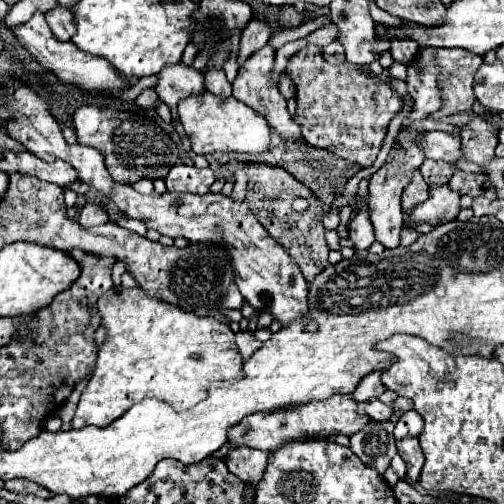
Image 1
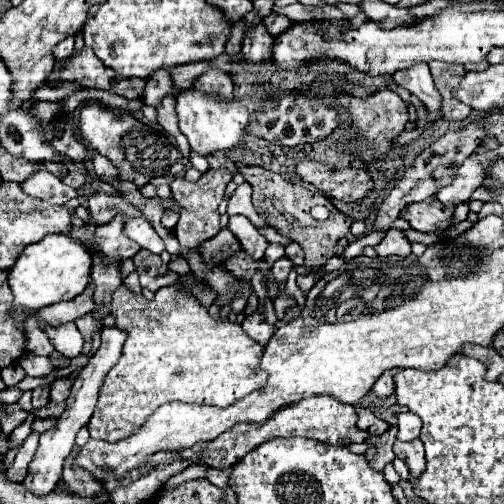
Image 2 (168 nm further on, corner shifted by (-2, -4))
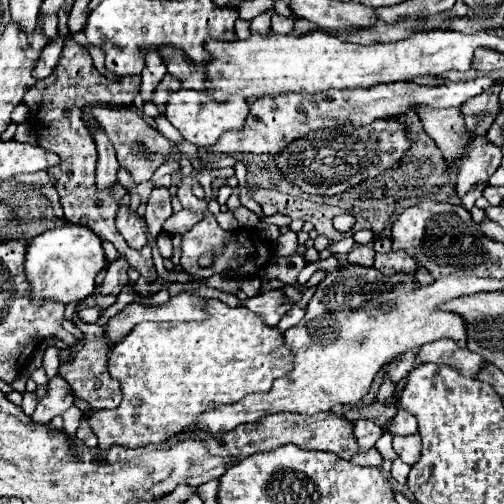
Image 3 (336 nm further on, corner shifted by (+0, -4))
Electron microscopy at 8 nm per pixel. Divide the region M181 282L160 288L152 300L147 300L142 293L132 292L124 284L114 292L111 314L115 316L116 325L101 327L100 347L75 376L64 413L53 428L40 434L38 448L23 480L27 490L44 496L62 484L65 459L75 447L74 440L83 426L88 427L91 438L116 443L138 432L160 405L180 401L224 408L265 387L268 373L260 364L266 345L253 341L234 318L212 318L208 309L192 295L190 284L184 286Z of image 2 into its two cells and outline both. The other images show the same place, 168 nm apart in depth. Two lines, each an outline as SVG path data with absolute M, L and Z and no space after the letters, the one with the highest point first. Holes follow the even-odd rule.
M178 280L172 285L165 286L157 290L154 299L147 300L142 293L137 294L129 290L124 284L122 284L112 296L112 312L115 316L115 326L127 335L124 347L122 348L122 355L120 356L117 364L111 368L110 372L106 375L104 379L103 386L100 387L99 397L97 404L95 406L95 411L92 413L90 421L87 424L88 430L90 431L91 438L95 440L105 440L106 442L116 443L125 438L129 438L133 433L140 430L141 425L146 424L149 416L152 416L153 411L160 408L160 405L167 404L169 402L180 401L189 404L204 404L209 406L217 406L217 408L224 408L234 404L237 400L241 400L250 393L254 392L256 389L262 389L267 383L268 373L260 367L261 357L266 345L256 343L253 341L245 330L242 328L234 318L212 318L208 314L208 309L205 308L201 302L198 301L195 296L192 295L190 291L190 284L181 284L182 280Z
M116 326L101 327L102 342L100 347L89 358L90 361L84 368L80 369L80 374L75 376L71 386L71 392L65 401L66 409L53 428L40 434L40 442L32 462L28 465L28 475L23 480L24 486L37 496L47 495L52 492L57 485L62 484L63 465L66 457L75 447L75 438L78 431L83 426L87 426L99 397L100 387L103 386L104 379L111 368L117 364L122 355L127 335Z

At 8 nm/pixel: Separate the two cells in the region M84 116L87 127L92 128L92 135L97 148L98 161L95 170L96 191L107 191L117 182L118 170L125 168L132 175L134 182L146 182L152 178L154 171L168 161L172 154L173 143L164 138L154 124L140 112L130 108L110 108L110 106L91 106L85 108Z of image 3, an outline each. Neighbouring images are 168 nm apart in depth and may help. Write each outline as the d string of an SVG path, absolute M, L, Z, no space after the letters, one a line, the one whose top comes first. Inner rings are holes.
M89 105L84 110L84 116L86 122L93 122L94 126L102 130L103 135L111 142L121 168L125 168L132 175L134 182L150 180L154 171L167 162L173 152L173 143L164 138L154 124L138 111L134 112L130 108Z
M87 122L87 127L92 128L92 135L97 148L98 161L95 170L96 191L107 191L117 182L120 163L115 155L115 150L111 147L111 142L103 135L99 127L93 122Z

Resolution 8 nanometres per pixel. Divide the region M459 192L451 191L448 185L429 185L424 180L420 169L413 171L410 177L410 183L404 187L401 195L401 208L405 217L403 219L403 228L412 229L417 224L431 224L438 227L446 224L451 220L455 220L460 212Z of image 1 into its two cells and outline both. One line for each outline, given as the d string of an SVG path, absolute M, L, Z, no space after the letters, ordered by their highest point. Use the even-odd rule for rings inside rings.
M420 169L414 170L413 176L410 177L410 183L404 187L401 195L401 208L405 215L408 215L417 204L425 202L430 197L429 188L431 185L424 180Z
M431 185L430 197L417 204L403 219L403 228L412 229L417 224L431 224L438 227L455 220L460 212L459 192L451 191L448 185Z

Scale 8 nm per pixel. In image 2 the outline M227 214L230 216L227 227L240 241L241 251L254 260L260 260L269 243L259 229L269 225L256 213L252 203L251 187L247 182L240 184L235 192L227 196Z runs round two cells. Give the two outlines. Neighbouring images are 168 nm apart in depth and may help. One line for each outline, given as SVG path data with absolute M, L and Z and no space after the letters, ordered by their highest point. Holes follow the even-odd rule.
M247 182L240 184L235 192L227 196L227 214L228 216L245 216L256 229L269 227L268 223L254 209L251 187Z
M242 215L230 216L229 221L227 227L240 241L241 251L247 253L254 260L260 260L264 256L269 243L259 229L256 229L252 222Z

